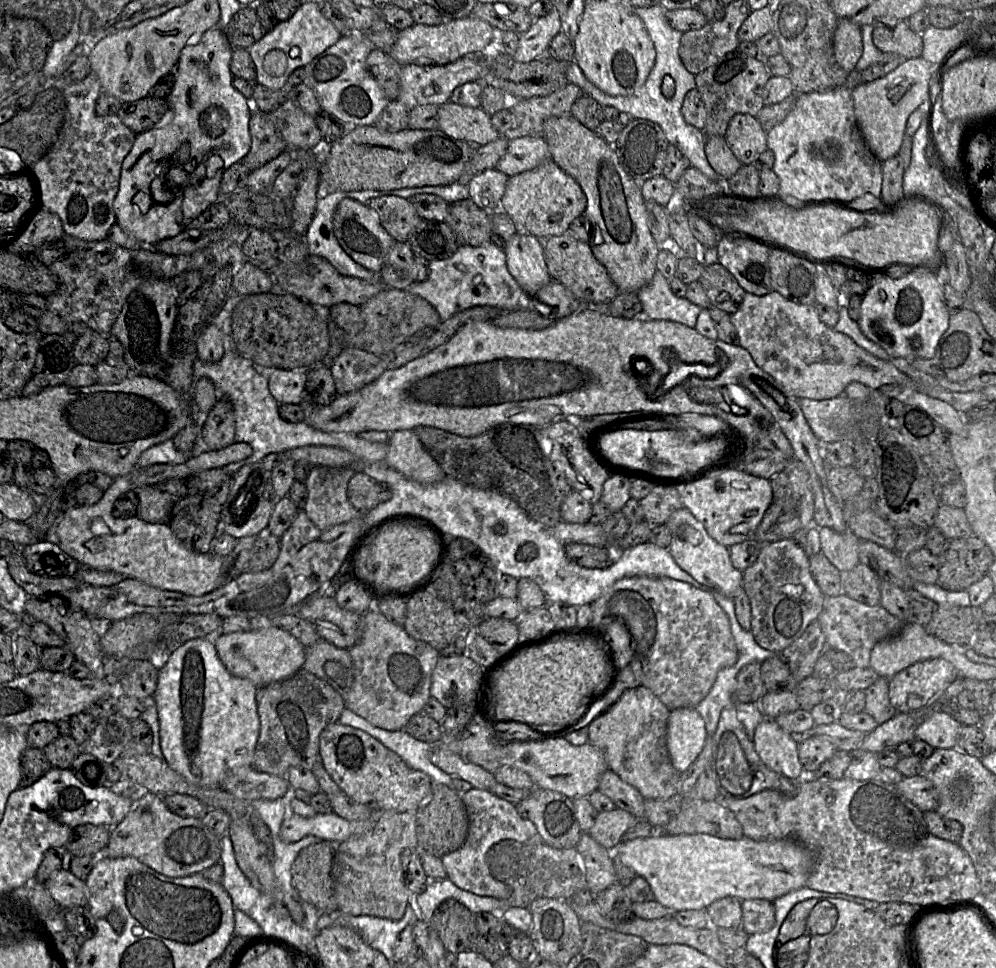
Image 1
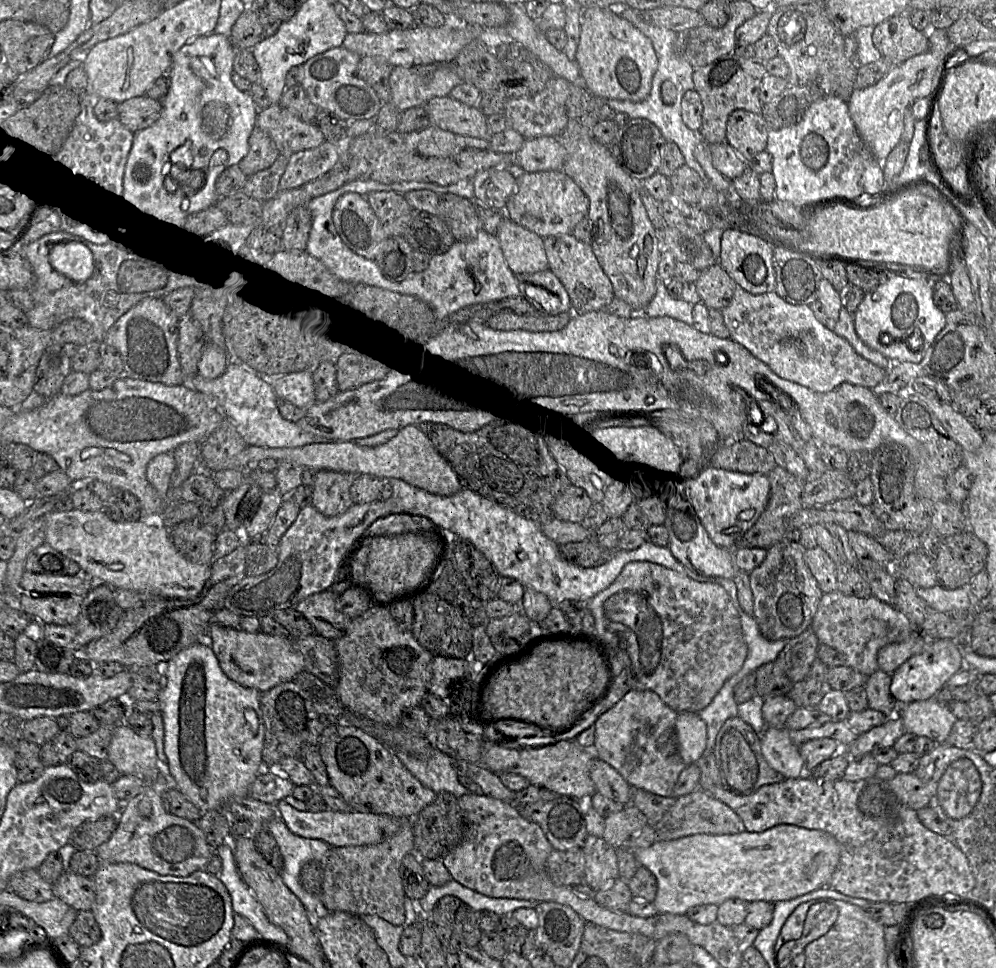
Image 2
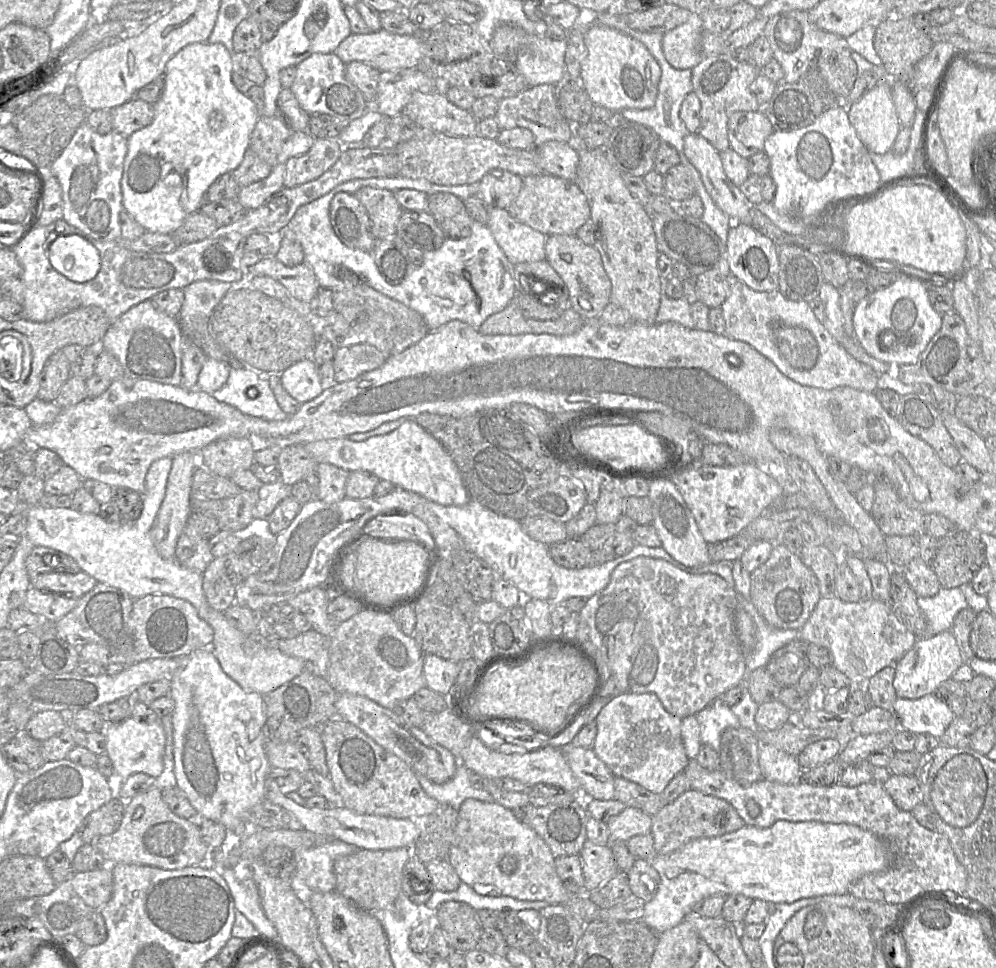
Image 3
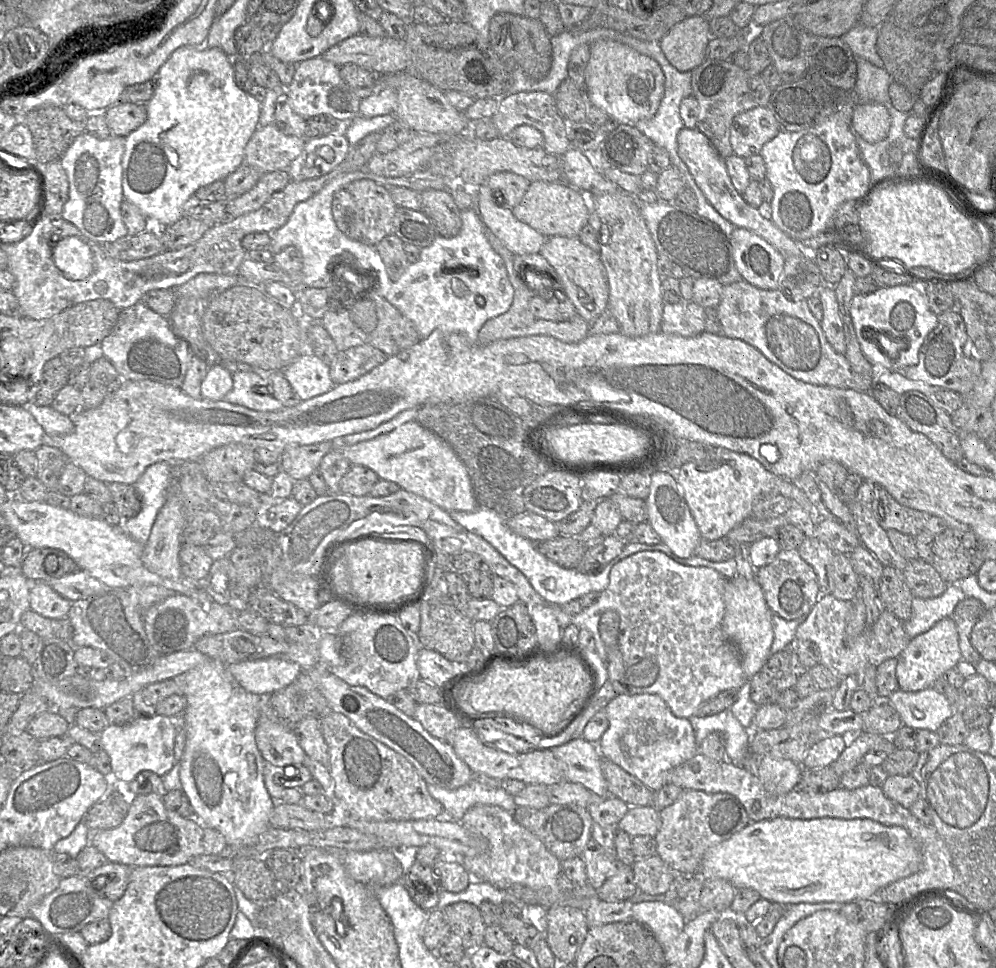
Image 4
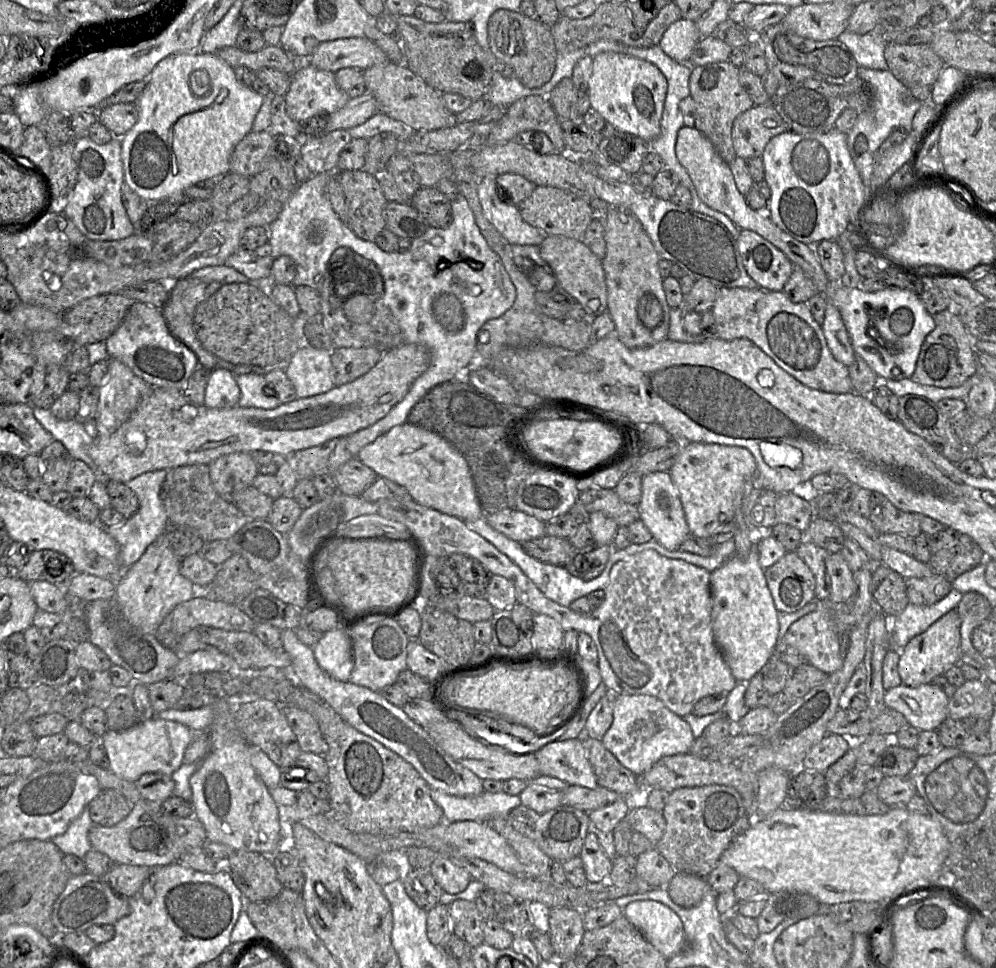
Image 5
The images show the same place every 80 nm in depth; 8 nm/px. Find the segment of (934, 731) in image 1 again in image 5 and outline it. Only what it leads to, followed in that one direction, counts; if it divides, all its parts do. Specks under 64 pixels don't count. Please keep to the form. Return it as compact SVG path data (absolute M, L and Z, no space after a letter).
M931 683L910 687L905 684L886 690L884 704L906 718L919 731L936 731L948 717L948 700L944 692Z

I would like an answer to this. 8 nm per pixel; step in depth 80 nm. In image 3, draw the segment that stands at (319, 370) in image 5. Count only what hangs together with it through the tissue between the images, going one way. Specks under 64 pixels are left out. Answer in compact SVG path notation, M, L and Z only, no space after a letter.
M311 357L305 358L279 374L284 389L299 403L313 400L323 391L323 383Z

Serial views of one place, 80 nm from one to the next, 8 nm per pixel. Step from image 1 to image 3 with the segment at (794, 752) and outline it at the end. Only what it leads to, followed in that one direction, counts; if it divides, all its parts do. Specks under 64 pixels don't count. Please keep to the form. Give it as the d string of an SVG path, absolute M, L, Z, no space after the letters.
M760 743L759 765L766 780L782 784L801 781L803 769L797 757L773 745Z

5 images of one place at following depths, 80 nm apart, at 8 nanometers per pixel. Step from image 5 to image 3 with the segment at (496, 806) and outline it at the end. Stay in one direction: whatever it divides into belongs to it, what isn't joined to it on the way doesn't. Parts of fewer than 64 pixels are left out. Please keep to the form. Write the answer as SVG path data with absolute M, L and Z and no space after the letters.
M459 760L455 775L446 783L437 784L421 774L416 775L426 794L436 799L440 805L448 805L459 811L462 803L469 798L495 802L488 791L475 788L470 783L470 769L461 764Z

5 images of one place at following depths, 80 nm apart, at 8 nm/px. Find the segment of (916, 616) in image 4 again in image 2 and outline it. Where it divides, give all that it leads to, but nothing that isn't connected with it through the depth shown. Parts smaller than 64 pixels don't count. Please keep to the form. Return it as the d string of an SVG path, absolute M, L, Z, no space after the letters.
M937 584L931 588L916 588L916 593L932 608L940 612L972 609L970 585L957 589L946 589Z

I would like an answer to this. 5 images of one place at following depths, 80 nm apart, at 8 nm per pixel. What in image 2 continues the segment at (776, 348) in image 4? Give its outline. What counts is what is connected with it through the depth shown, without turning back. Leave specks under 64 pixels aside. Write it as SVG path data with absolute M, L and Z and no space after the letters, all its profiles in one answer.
M738 286L730 304L722 309L730 338L744 346L764 362L779 377L809 388L815 392L829 392L842 383L851 383L873 389L885 378L887 371L856 353L847 340L835 334L818 321L809 305L795 305L785 301L775 291L753 295Z

